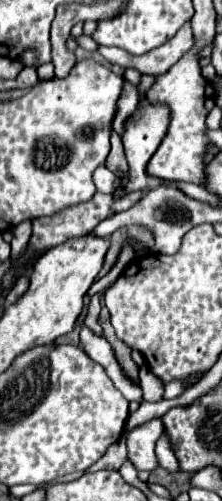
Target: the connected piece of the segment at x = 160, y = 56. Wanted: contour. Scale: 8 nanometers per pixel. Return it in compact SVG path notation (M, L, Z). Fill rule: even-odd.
M186 23L186 27L182 27L182 31L174 35L174 39L170 39L162 47L156 47L154 51L148 51L146 55L130 55L118 47L100 47L98 53L102 53L102 57L106 57L110 63L118 63L124 69L134 67L140 73L162 75L174 63L178 63L178 59L182 59L182 55L192 47L194 47L194 35L190 23Z

